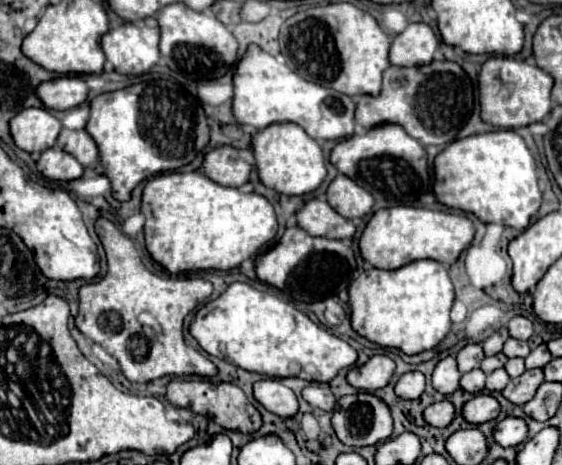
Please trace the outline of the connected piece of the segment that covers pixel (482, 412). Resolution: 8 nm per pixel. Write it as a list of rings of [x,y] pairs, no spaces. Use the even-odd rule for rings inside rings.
[[[476,395],[472,397],[470,401],[464,403],[462,407],[462,415],[468,423],[472,425],[480,425],[480,423],[486,423],[486,421],[492,421],[496,419],[500,413],[500,405],[498,401],[492,397],[492,395]]]

